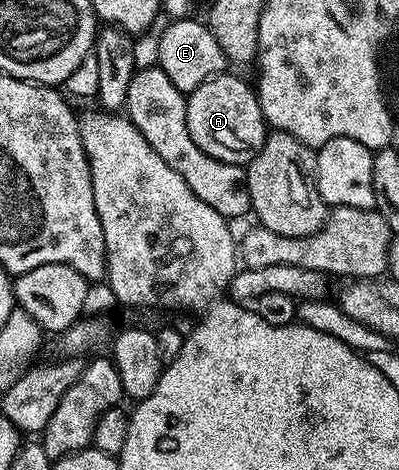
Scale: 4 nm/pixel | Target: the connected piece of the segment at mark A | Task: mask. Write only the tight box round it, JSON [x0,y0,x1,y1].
[186,73,268,167]

